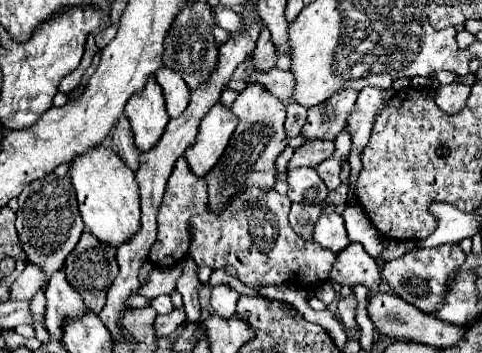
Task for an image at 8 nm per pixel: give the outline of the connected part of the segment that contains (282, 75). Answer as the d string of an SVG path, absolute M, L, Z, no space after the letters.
M277 67L265 71L265 73L251 73L251 77L247 77L247 83L257 83L261 87L265 87L269 93L273 93L275 97L279 97L281 101L289 101L289 97L293 95L293 75L287 71L281 71Z

